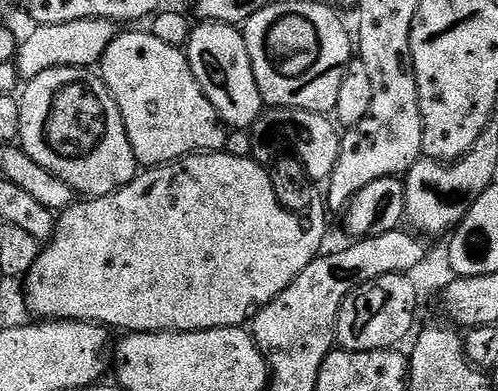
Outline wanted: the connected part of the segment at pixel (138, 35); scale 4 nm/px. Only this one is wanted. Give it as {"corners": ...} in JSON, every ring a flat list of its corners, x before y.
{"corners":[[139,29,124,30,127,31,124,35,123,32,116,34,113,45,105,49,101,83,121,113,129,145,135,150,136,164,140,168,150,169,161,167,164,163,173,163,187,155,222,152,227,145,228,128,220,119,217,109,213,109,209,97,205,97,201,85,197,85,197,77,193,77,193,69,186,54,178,47,165,45,165,41,157,41,157,37,146,30,135,30]]}

